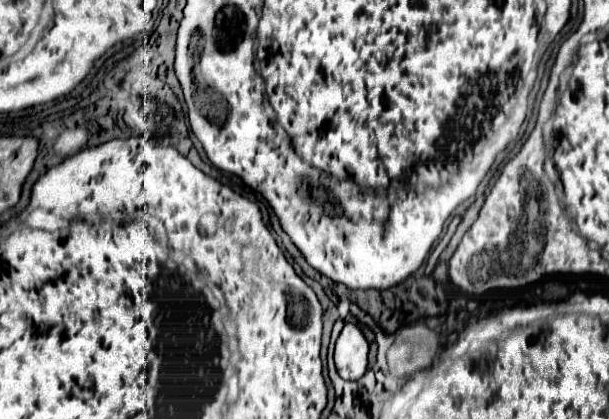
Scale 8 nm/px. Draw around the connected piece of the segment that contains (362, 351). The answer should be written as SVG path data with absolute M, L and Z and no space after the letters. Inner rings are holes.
M344 324L336 348L334 364L344 380L358 380L368 366L368 342L356 324Z

